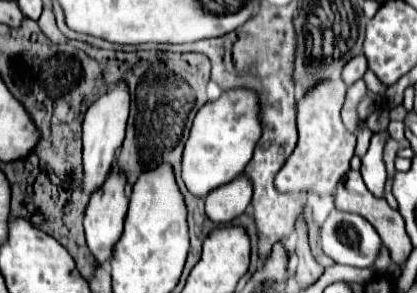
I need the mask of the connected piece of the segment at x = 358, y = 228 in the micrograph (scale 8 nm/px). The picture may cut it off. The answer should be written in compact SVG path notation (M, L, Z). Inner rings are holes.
M335 209L321 227L321 247L335 263L369 267L381 249L381 237L361 215Z

